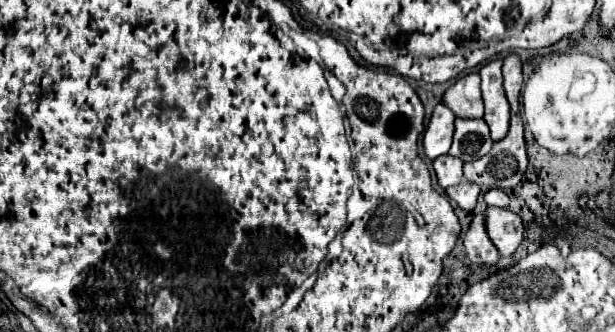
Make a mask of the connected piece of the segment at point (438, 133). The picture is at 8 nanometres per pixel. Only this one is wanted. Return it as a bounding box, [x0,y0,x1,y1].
[423,103,455,161]

